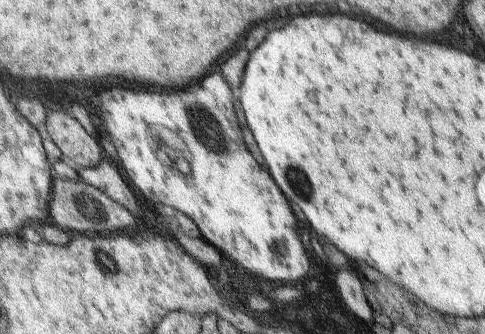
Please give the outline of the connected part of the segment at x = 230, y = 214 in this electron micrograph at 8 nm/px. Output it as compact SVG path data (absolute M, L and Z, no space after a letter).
M212 73L210 77L206 77L206 81L200 81L188 91L104 91L104 111L99 113L102 121L106 121L110 129L109 138L120 155L120 166L124 168L134 184L134 189L143 195L145 201L152 205L160 203L176 209L182 207L180 211L194 219L197 227L206 229L202 233L204 238L217 247L224 258L242 266L247 276L258 280L300 283L308 279L312 261L308 251L304 249L304 243L300 241L298 219L280 187L270 177L270 169L266 169L266 165L258 165L258 161L246 147L234 101L236 97L226 77L222 73Z

